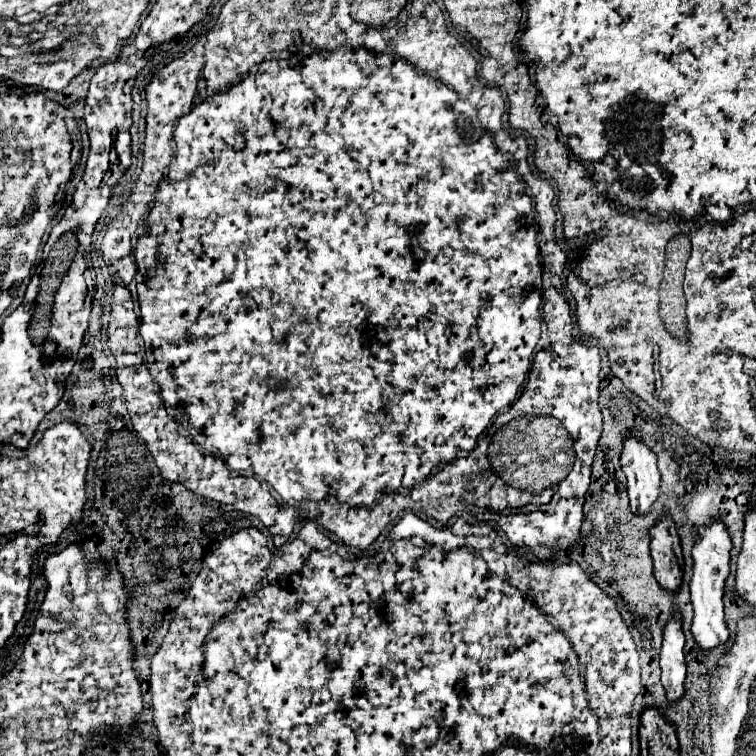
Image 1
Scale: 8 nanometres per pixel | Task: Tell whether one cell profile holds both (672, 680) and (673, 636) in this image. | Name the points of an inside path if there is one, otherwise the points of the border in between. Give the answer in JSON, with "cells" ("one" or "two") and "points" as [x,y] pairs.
{"cells":"one","points":[[672,659]]}

